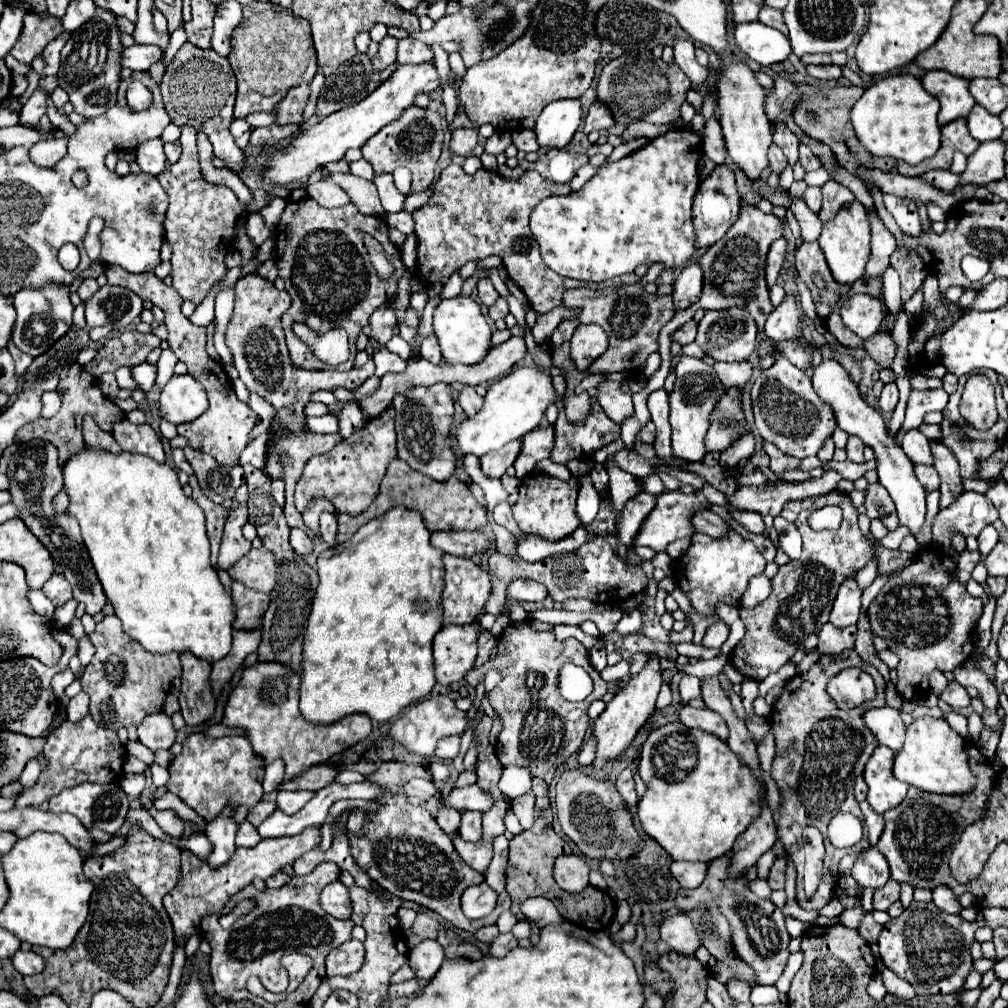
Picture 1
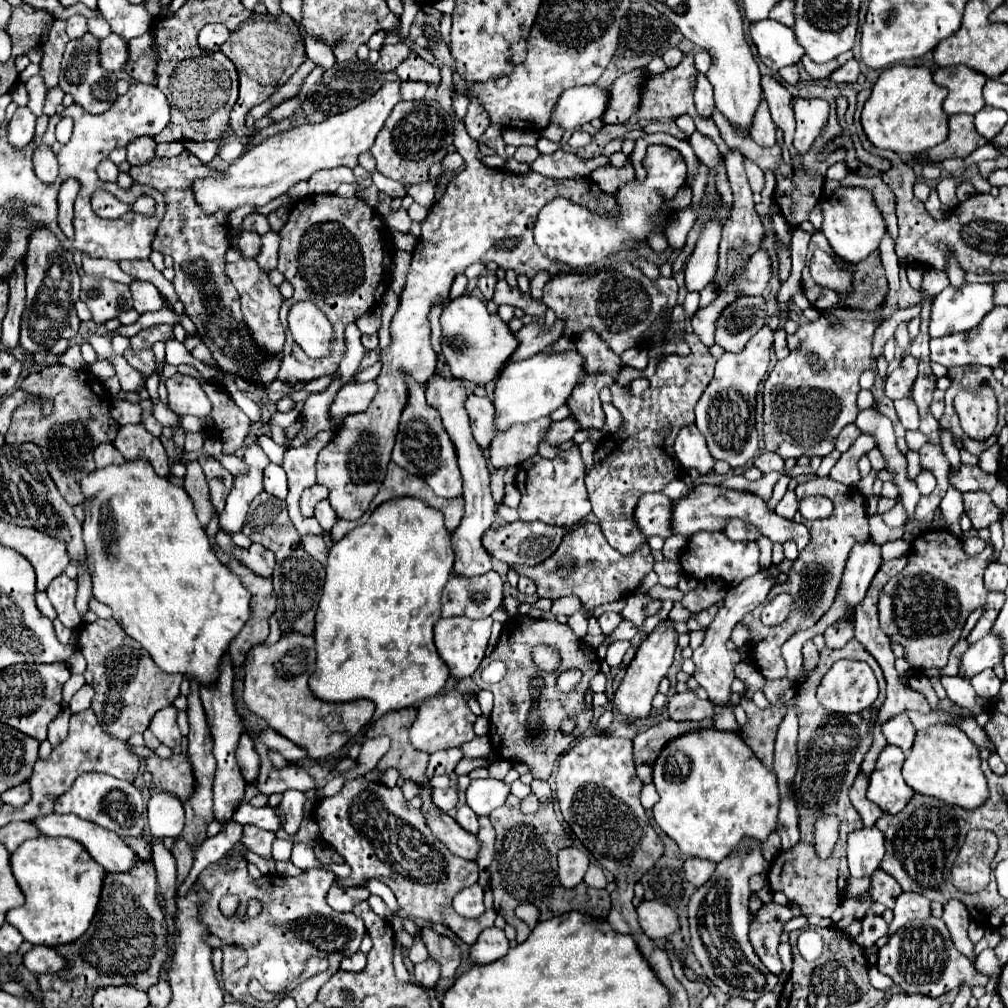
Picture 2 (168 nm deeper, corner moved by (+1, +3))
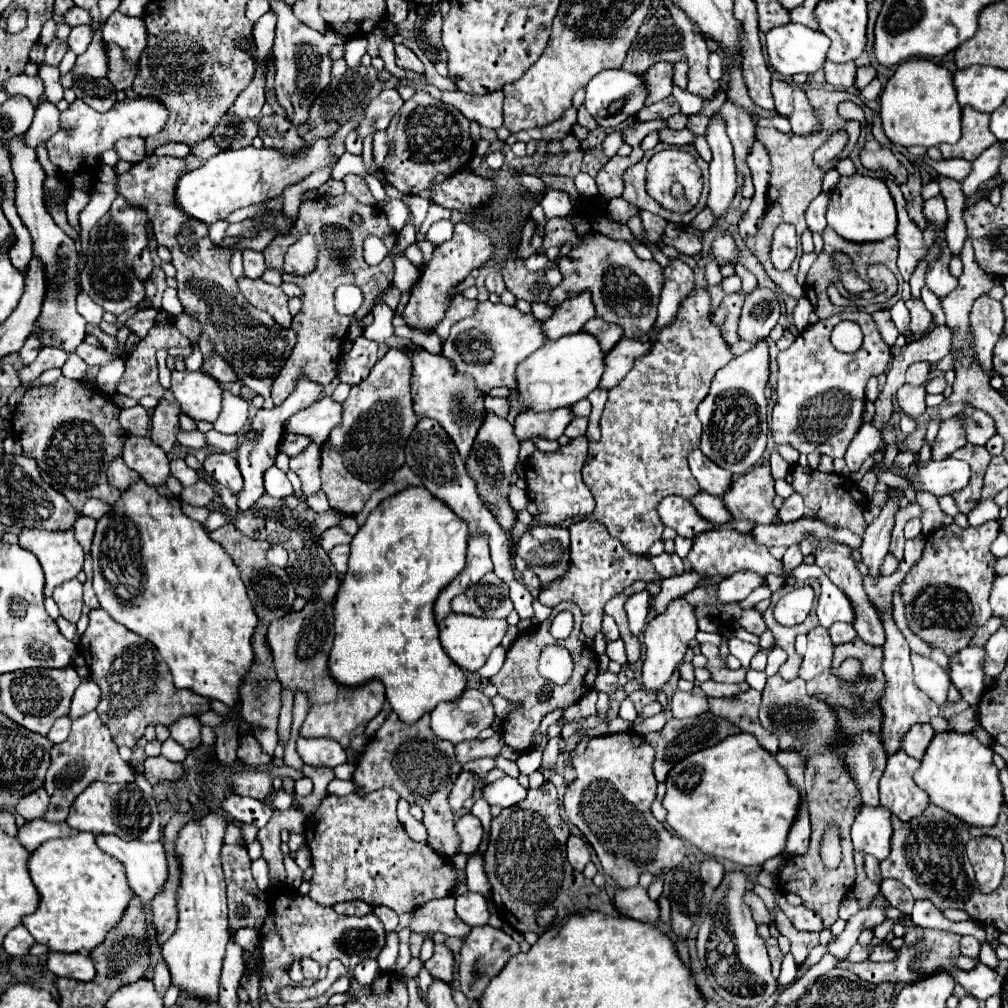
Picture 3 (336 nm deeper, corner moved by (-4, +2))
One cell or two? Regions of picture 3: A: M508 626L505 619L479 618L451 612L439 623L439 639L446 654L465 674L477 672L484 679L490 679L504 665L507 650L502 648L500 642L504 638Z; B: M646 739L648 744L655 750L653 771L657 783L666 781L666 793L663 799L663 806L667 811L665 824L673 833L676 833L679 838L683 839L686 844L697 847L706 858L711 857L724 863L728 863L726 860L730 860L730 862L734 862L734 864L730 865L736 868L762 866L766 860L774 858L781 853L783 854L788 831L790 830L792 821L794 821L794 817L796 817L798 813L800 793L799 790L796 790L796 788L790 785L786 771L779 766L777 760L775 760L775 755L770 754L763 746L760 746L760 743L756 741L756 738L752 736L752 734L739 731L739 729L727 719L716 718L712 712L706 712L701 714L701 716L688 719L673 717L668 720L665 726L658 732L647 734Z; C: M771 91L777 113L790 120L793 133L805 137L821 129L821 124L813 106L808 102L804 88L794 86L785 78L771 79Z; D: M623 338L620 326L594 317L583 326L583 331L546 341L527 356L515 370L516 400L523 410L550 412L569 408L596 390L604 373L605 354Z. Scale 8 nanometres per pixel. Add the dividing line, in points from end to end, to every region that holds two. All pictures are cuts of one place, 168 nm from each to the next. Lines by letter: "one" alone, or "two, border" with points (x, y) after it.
A: two, border (499, 645), (496, 645), (491, 650), (477, 671)
B: two, border (738, 730), (714, 745), (703, 747), (681, 758), (667, 772), (666, 781)
C: two, border (796, 87), (792, 93), (793, 110), (788, 116), (789, 118)
D: two, border (582, 331), (586, 331), (593, 336), (604, 355)

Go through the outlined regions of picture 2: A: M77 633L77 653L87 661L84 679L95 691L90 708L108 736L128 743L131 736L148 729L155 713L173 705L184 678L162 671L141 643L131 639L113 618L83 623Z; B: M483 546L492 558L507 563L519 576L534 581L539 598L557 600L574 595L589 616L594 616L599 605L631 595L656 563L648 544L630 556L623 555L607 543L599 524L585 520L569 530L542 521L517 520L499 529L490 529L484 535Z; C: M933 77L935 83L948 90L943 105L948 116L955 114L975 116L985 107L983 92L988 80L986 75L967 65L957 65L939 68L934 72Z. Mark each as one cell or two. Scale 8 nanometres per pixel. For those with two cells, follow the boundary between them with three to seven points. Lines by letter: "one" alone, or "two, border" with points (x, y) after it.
A: one
B: two, border (567, 530), (556, 549), (541, 563), (534, 566), (524, 564), (512, 566)
C: one

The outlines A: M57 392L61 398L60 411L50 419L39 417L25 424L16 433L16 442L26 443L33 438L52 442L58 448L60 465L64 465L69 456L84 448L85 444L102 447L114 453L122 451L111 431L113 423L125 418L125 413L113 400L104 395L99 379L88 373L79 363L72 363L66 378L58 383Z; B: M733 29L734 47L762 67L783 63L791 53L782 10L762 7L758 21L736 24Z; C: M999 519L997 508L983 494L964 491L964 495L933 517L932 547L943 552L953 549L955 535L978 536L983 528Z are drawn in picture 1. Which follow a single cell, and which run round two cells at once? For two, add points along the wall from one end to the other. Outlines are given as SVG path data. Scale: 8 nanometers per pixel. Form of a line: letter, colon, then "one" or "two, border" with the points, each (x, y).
A: two, border (110, 432), (102, 428), (89, 414), (86, 414), (80, 421), (85, 443)
B: two, border (758, 21), (778, 29), (786, 36)
C: one

